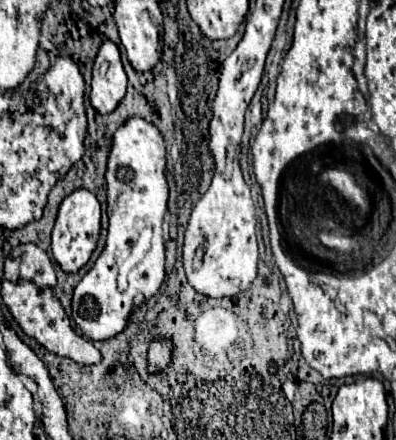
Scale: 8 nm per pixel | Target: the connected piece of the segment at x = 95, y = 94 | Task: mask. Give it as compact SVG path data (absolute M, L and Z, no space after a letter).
M106 39L94 61L90 103L98 113L112 113L126 93L126 73L116 43Z

